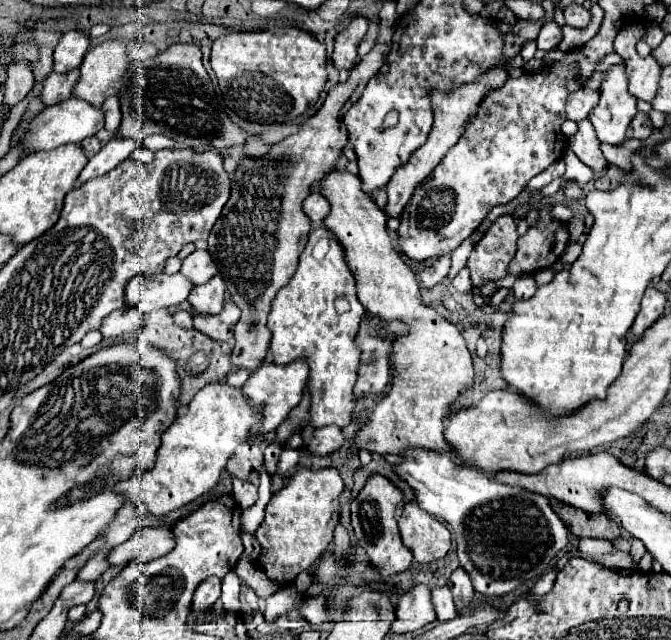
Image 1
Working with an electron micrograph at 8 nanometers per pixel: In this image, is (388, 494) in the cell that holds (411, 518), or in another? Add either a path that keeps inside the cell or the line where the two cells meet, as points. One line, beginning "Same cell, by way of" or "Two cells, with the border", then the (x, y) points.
Two cells, with the border (405, 504), (403, 513), (398, 521), (399, 532), (404, 545), (414, 554), (414, 561)

